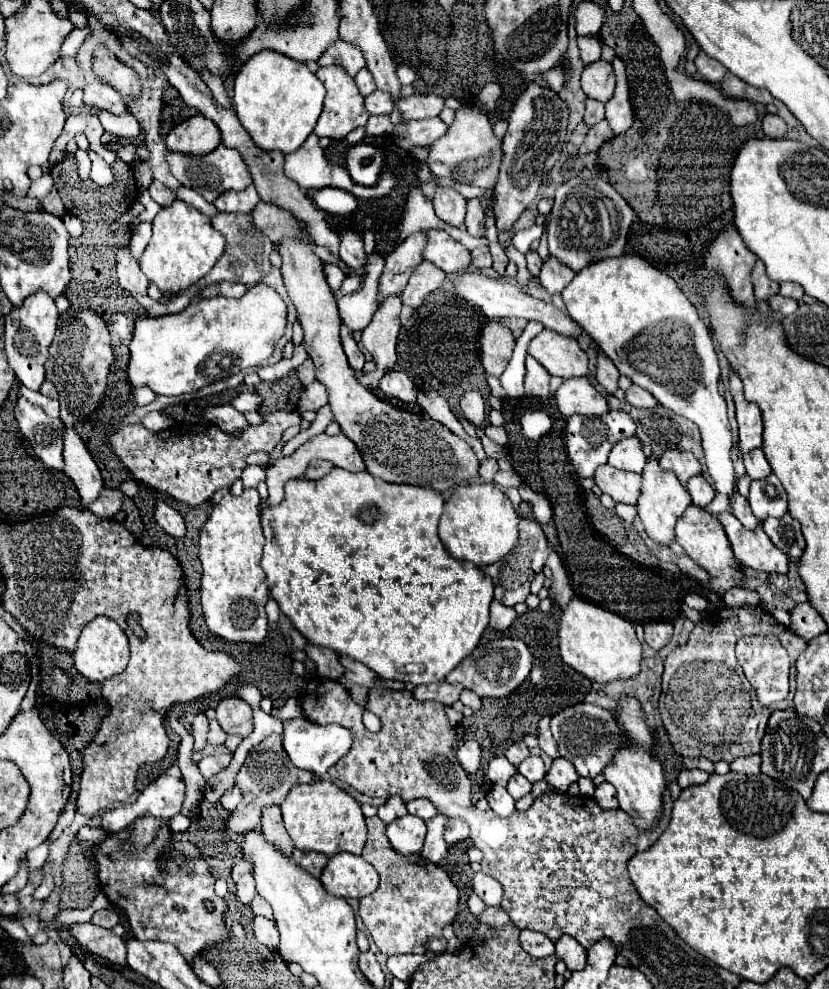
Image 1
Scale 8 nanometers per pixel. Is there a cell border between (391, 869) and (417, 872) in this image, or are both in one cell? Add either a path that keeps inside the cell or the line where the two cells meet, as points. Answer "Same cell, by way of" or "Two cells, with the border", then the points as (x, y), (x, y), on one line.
Same cell, by way of (405, 868)

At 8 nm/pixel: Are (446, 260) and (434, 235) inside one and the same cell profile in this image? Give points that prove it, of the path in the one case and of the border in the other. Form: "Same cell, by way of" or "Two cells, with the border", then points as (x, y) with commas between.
Same cell, by way of (441, 248)

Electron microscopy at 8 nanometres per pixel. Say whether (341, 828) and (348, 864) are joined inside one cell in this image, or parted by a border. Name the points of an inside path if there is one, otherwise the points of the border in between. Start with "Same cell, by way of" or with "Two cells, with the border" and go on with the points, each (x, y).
Two cells, with the border (330, 857), (344, 851), (351, 852), (351, 854), (362, 855)

